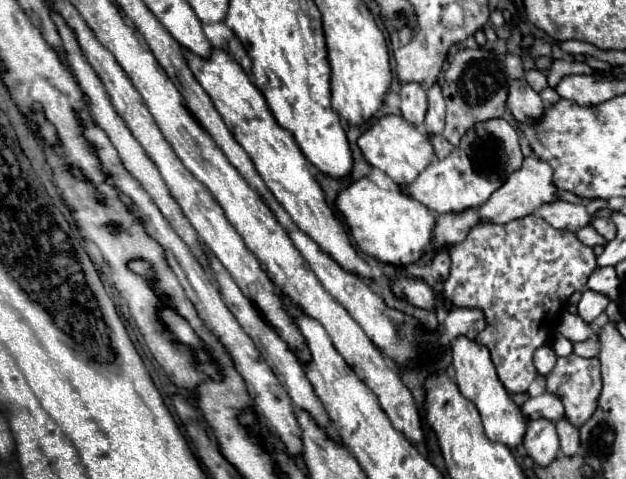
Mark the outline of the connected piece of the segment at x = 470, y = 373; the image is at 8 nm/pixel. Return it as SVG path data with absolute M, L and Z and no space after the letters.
M457 337L451 345L451 351L453 351L453 369L455 369L457 387L459 387L461 395L467 397L469 401L473 401L475 407L479 409L479 415L481 415L481 421L485 427L485 435L491 441L507 445L509 449L515 449L517 445L521 445L523 435L527 433L527 421L525 421L523 413L519 411L519 407L509 397L509 393L505 391L503 383L499 381L487 347L477 345L475 341L471 341L467 337Z

